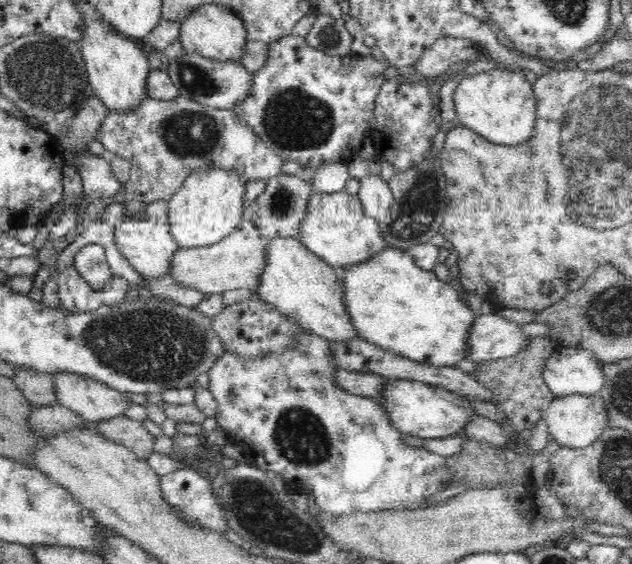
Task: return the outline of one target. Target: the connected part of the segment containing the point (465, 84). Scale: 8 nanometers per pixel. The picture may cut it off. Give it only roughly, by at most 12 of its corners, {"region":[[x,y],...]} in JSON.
{"region":[[519,69],[467,76],[456,122],[493,144],[537,132],[539,100]]}

